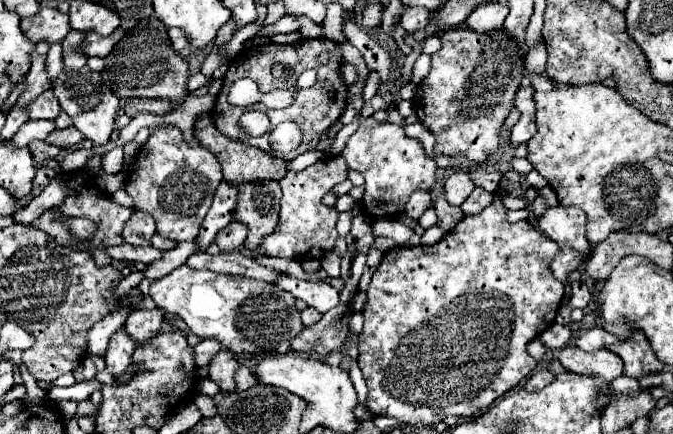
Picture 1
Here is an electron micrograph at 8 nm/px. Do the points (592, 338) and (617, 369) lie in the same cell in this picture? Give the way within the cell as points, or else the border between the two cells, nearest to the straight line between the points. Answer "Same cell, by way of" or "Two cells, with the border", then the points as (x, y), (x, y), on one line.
Two cells, with the border (572, 344), (574, 346), (580, 347), (583, 351), (586, 352), (595, 352), (599, 349), (609, 348)

